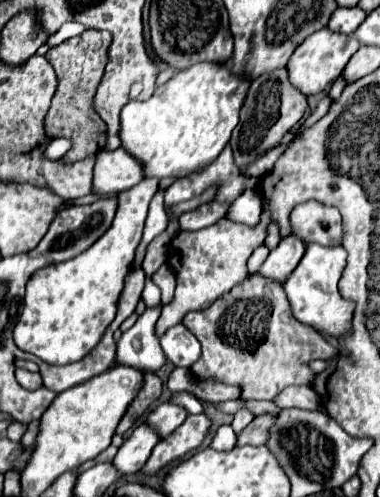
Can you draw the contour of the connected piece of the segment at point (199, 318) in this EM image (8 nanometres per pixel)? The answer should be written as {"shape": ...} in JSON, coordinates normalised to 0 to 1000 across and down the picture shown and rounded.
{"shape":[[[684,549],[653,553],[621,581],[579,594],[547,622],[500,626],[484,634],[479,654],[495,658],[532,694],[532,718],[511,730],[511,755],[563,759],[600,775],[642,775],[642,799],[721,807],[721,799],[758,775],[821,775],[832,751],[811,738],[821,722],[874,722],[889,698],[868,694],[826,662],[789,654],[768,630],[737,565],[700,561]]]}

